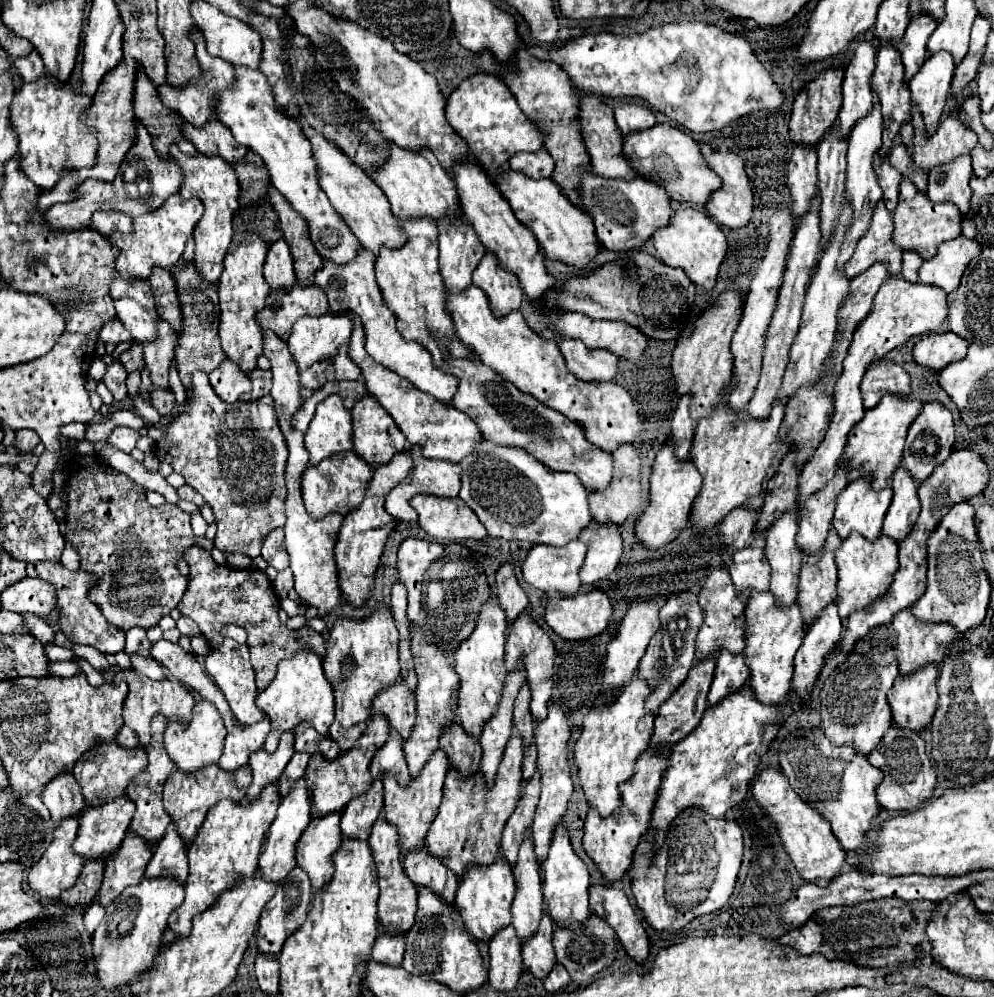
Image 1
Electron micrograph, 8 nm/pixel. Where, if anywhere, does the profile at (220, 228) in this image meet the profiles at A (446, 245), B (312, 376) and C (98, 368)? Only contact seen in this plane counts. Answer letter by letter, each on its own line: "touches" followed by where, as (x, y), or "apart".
A: apart
B: apart
C: apart

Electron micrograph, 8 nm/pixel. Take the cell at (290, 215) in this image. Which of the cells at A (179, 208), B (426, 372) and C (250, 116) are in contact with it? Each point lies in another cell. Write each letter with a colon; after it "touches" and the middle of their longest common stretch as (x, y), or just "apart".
A: apart
B: touches (317, 271)
C: touches (301, 216)

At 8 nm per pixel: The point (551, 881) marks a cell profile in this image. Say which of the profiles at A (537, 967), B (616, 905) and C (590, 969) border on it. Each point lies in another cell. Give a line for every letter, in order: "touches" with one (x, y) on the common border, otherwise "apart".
A: touches (551, 919)
B: touches (588, 900)
C: touches (573, 924)

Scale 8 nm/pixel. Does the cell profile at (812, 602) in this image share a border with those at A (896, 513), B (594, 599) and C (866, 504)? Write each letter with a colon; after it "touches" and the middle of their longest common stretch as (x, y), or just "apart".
A: apart
B: apart
C: touches (836, 533)

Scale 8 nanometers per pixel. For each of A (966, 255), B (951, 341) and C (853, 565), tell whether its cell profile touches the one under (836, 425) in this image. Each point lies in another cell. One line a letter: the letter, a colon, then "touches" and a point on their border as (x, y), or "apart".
A: touches (934, 285)
B: touches (929, 332)
C: apart

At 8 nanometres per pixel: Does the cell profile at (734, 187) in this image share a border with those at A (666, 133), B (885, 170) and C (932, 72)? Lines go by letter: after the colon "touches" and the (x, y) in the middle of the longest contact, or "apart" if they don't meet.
A: touches (717, 174)
B: apart
C: apart

